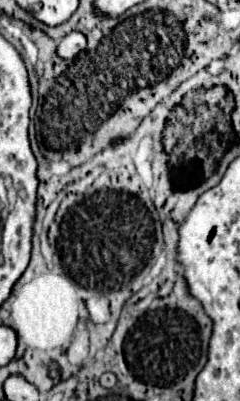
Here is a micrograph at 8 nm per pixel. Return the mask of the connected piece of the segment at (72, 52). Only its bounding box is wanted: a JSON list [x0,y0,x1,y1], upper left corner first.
[56,32,86,60]

